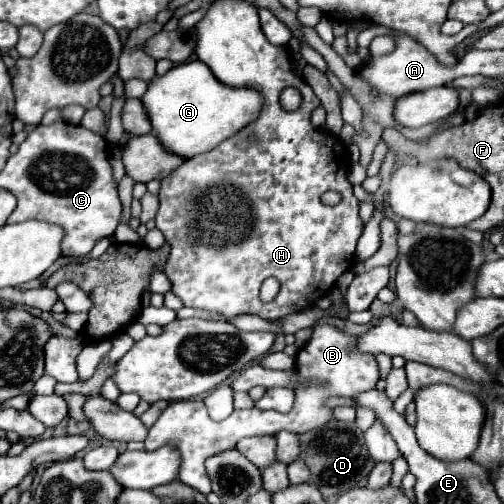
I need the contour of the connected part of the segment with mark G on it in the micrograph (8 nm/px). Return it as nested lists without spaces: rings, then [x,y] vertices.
[[[190,61],[172,67],[166,75],[154,77],[142,97],[154,125],[154,133],[172,153],[188,159],[218,147],[224,139],[236,135],[248,123],[256,121],[264,99],[258,91],[246,87],[228,87],[220,83],[202,61]]]

